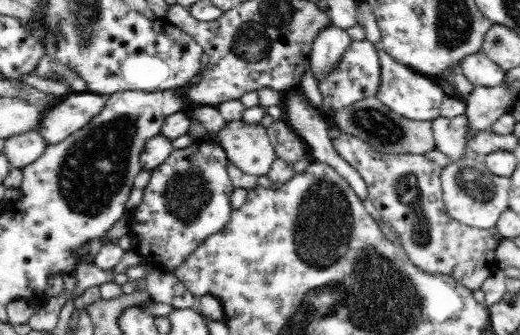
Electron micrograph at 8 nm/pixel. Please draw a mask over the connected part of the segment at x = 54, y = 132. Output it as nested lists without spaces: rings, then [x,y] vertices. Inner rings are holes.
[[[87,91],[69,93],[45,111],[39,132],[47,138],[48,144],[63,141],[68,135],[83,129],[87,123],[103,111],[108,95]]]

